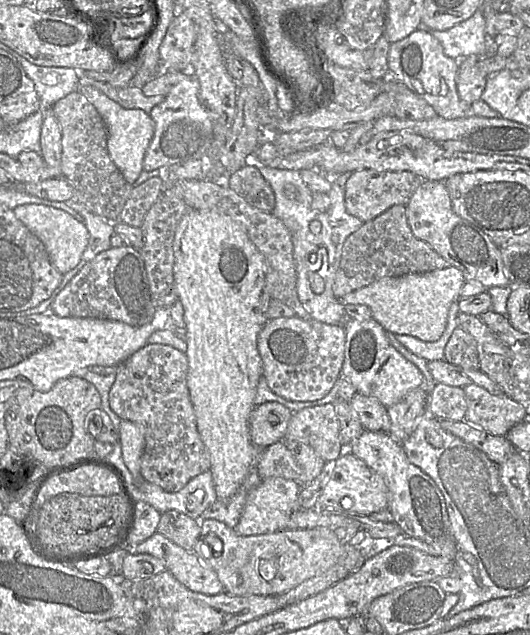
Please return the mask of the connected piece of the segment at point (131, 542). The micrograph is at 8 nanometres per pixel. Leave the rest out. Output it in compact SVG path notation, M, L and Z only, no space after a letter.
M137 502L133 513L132 527L126 538L116 550L122 548L134 549L157 532L161 513L146 502Z

